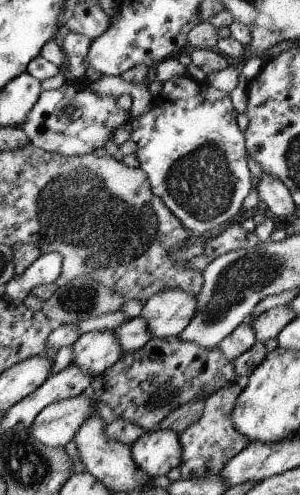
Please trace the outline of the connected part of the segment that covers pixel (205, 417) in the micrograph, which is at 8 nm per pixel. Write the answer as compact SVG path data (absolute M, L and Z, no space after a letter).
M236 380L204 398L200 418L177 434L181 448L181 463L178 464L178 468L182 479L203 479L218 475L235 454L248 446L249 442L233 427L231 419L235 400L244 387L243 381Z

